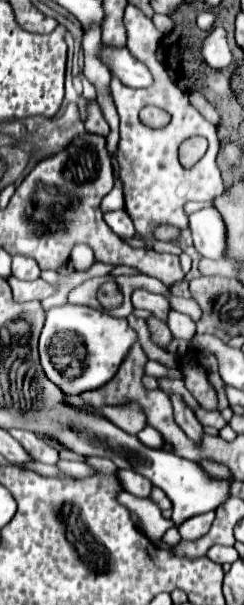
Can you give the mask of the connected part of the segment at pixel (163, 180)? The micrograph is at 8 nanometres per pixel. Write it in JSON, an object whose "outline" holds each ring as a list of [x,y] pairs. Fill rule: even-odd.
{"outline":[[[112,79],[112,97],[114,97],[114,105],[118,109],[120,115],[120,143],[118,143],[118,163],[120,163],[120,179],[124,183],[124,201],[126,201],[126,211],[134,221],[136,233],[142,235],[148,243],[152,243],[152,247],[164,247],[162,241],[152,237],[152,229],[160,223],[170,223],[170,225],[178,225],[178,227],[188,227],[188,215],[184,213],[184,203],[186,201],[210,201],[216,195],[222,193],[224,183],[220,179],[220,169],[216,165],[216,155],[218,155],[218,137],[216,137],[216,125],[208,123],[196,109],[192,109],[188,105],[188,99],[166,99],[166,97],[158,97],[158,95],[150,95],[146,89],[130,89],[122,83],[118,83],[118,79]],[[158,103],[158,107],[162,107],[164,111],[168,111],[172,115],[172,123],[168,123],[162,129],[150,129],[146,125],[140,123],[138,113],[142,107],[146,105],[154,105]],[[190,135],[206,135],[208,139],[208,153],[192,167],[192,169],[184,169],[178,161],[178,145],[190,137]]]}

